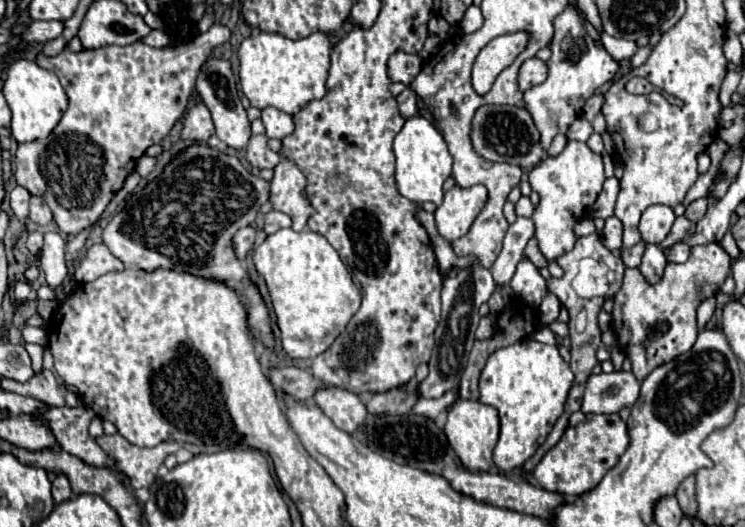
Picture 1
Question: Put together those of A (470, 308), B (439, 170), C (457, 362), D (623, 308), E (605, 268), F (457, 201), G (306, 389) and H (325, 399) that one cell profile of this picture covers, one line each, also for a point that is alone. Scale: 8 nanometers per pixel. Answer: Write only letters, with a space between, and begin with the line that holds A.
A C
B
D
E
F
G
H

